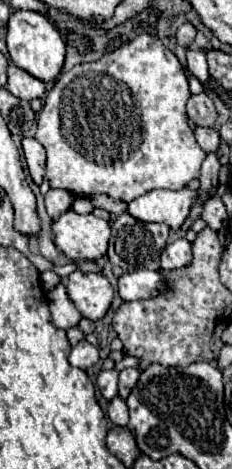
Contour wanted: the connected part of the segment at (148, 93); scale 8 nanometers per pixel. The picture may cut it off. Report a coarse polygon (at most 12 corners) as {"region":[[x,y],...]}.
{"region":[[139,35],[61,73],[35,139],[51,189],[183,189],[189,79]]}

